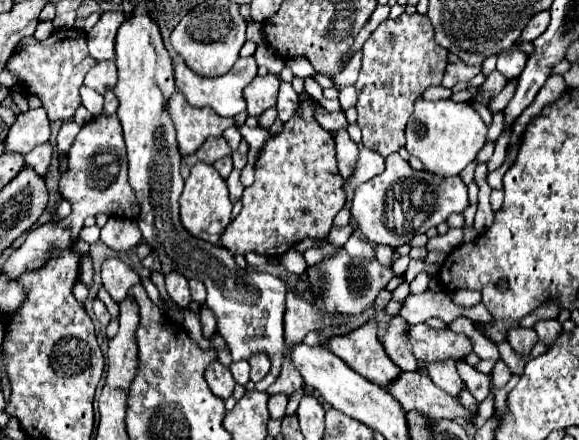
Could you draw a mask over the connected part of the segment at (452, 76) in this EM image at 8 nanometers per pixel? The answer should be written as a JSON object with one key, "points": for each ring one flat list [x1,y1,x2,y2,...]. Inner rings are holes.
{"points":[[459,60,459,62,447,66,441,84,443,84,445,88,453,88,457,82,465,82,465,80,471,80,473,76,477,76,479,70,481,70,481,66,477,66,477,68,473,68,473,66,465,66,465,64]]}

